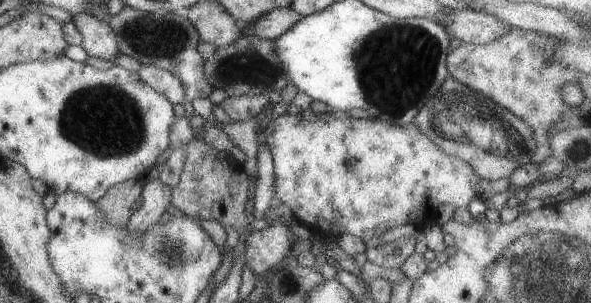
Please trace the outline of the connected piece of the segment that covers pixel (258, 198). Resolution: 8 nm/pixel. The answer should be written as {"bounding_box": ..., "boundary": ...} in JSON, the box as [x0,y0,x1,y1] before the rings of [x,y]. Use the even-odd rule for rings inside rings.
{"bounding_box":[252,143,273,219],"boundary":[[[264,143],[257,146],[255,160],[257,180],[252,198],[252,216],[258,219],[266,214],[267,208],[271,211],[273,202],[273,164],[271,152]]]}

